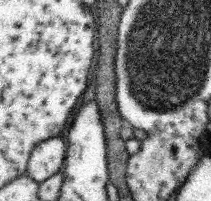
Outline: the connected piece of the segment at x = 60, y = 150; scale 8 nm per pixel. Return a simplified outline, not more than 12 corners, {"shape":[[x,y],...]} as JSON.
{"shape":[[60,136],[32,151],[27,174],[43,185],[62,170],[68,147]]}

